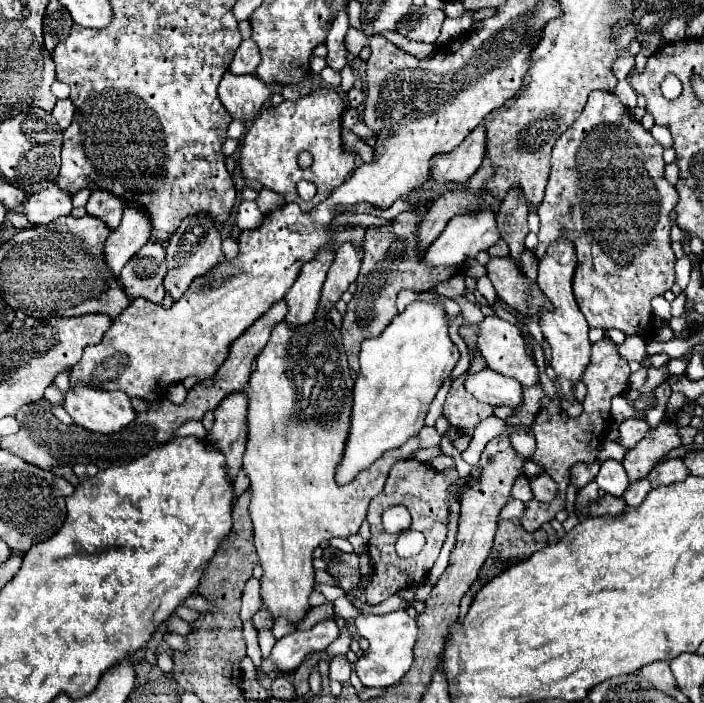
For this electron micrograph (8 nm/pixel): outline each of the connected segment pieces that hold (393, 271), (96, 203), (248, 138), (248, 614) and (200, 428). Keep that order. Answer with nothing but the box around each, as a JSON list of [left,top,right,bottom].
[[342,207,460,371],[86,191,124,231],[238,89,356,211],[240,577,262,622],[174,421,206,439]]

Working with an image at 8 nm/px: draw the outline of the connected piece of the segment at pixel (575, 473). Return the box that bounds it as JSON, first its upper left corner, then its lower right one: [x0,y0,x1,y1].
[570,461,600,489]

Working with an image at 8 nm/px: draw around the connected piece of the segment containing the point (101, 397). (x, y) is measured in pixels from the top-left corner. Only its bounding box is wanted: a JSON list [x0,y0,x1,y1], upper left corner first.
[64,383,136,435]

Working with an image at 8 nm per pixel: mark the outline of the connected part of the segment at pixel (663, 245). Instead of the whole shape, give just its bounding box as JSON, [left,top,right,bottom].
[536,91,678,339]

